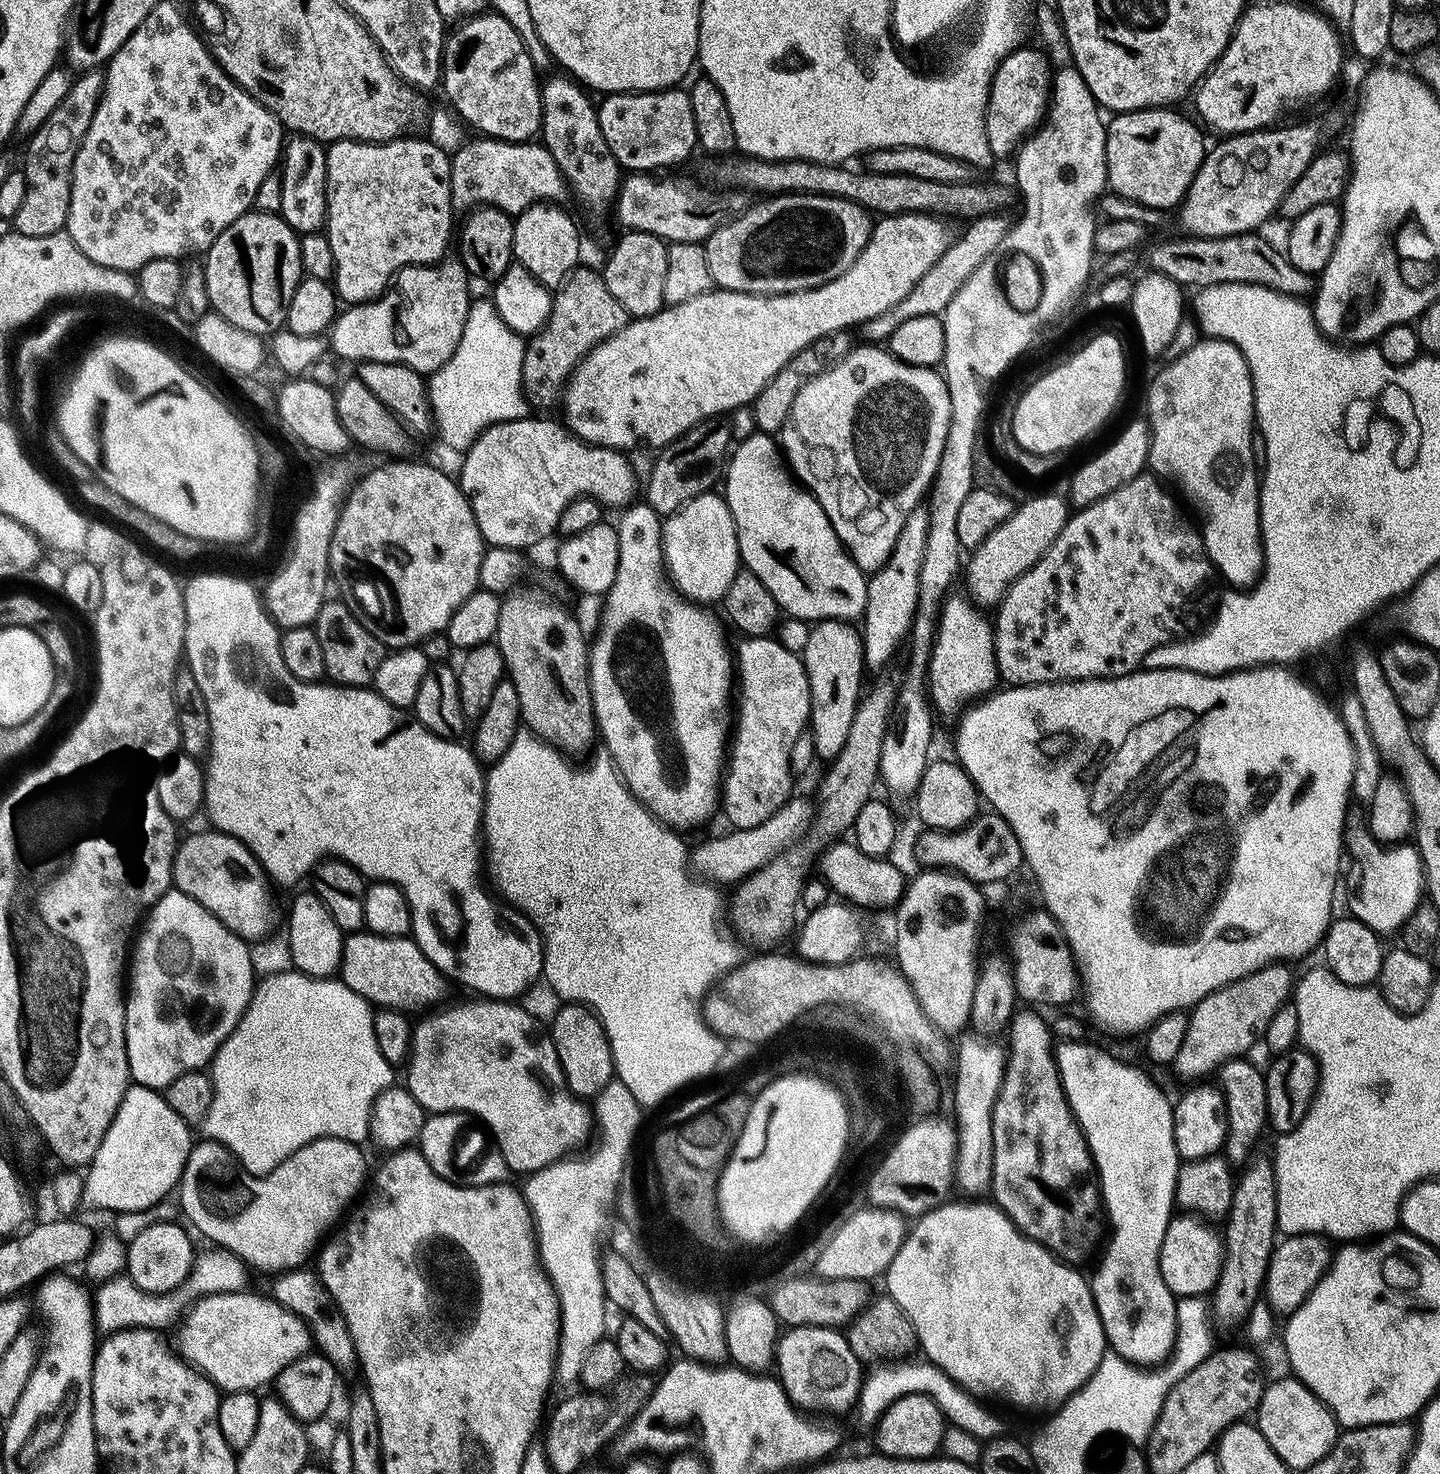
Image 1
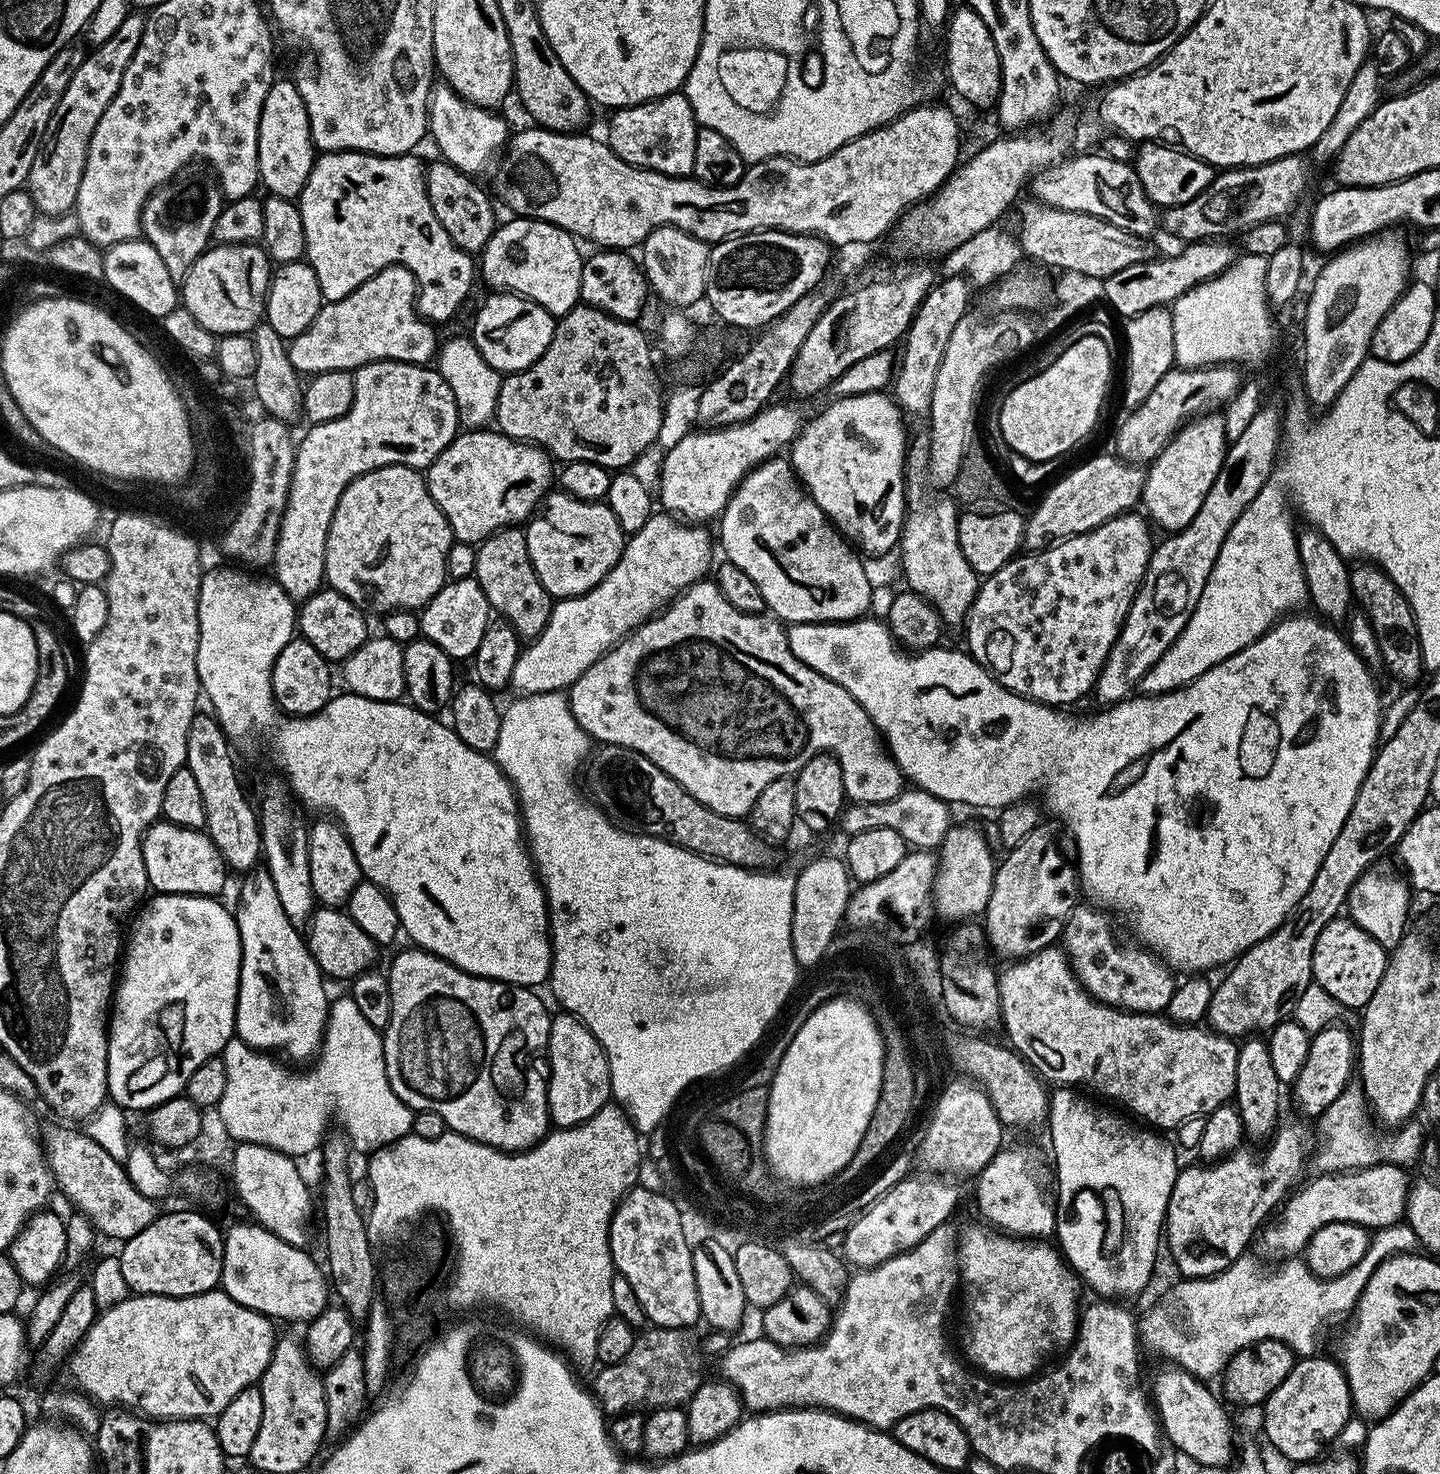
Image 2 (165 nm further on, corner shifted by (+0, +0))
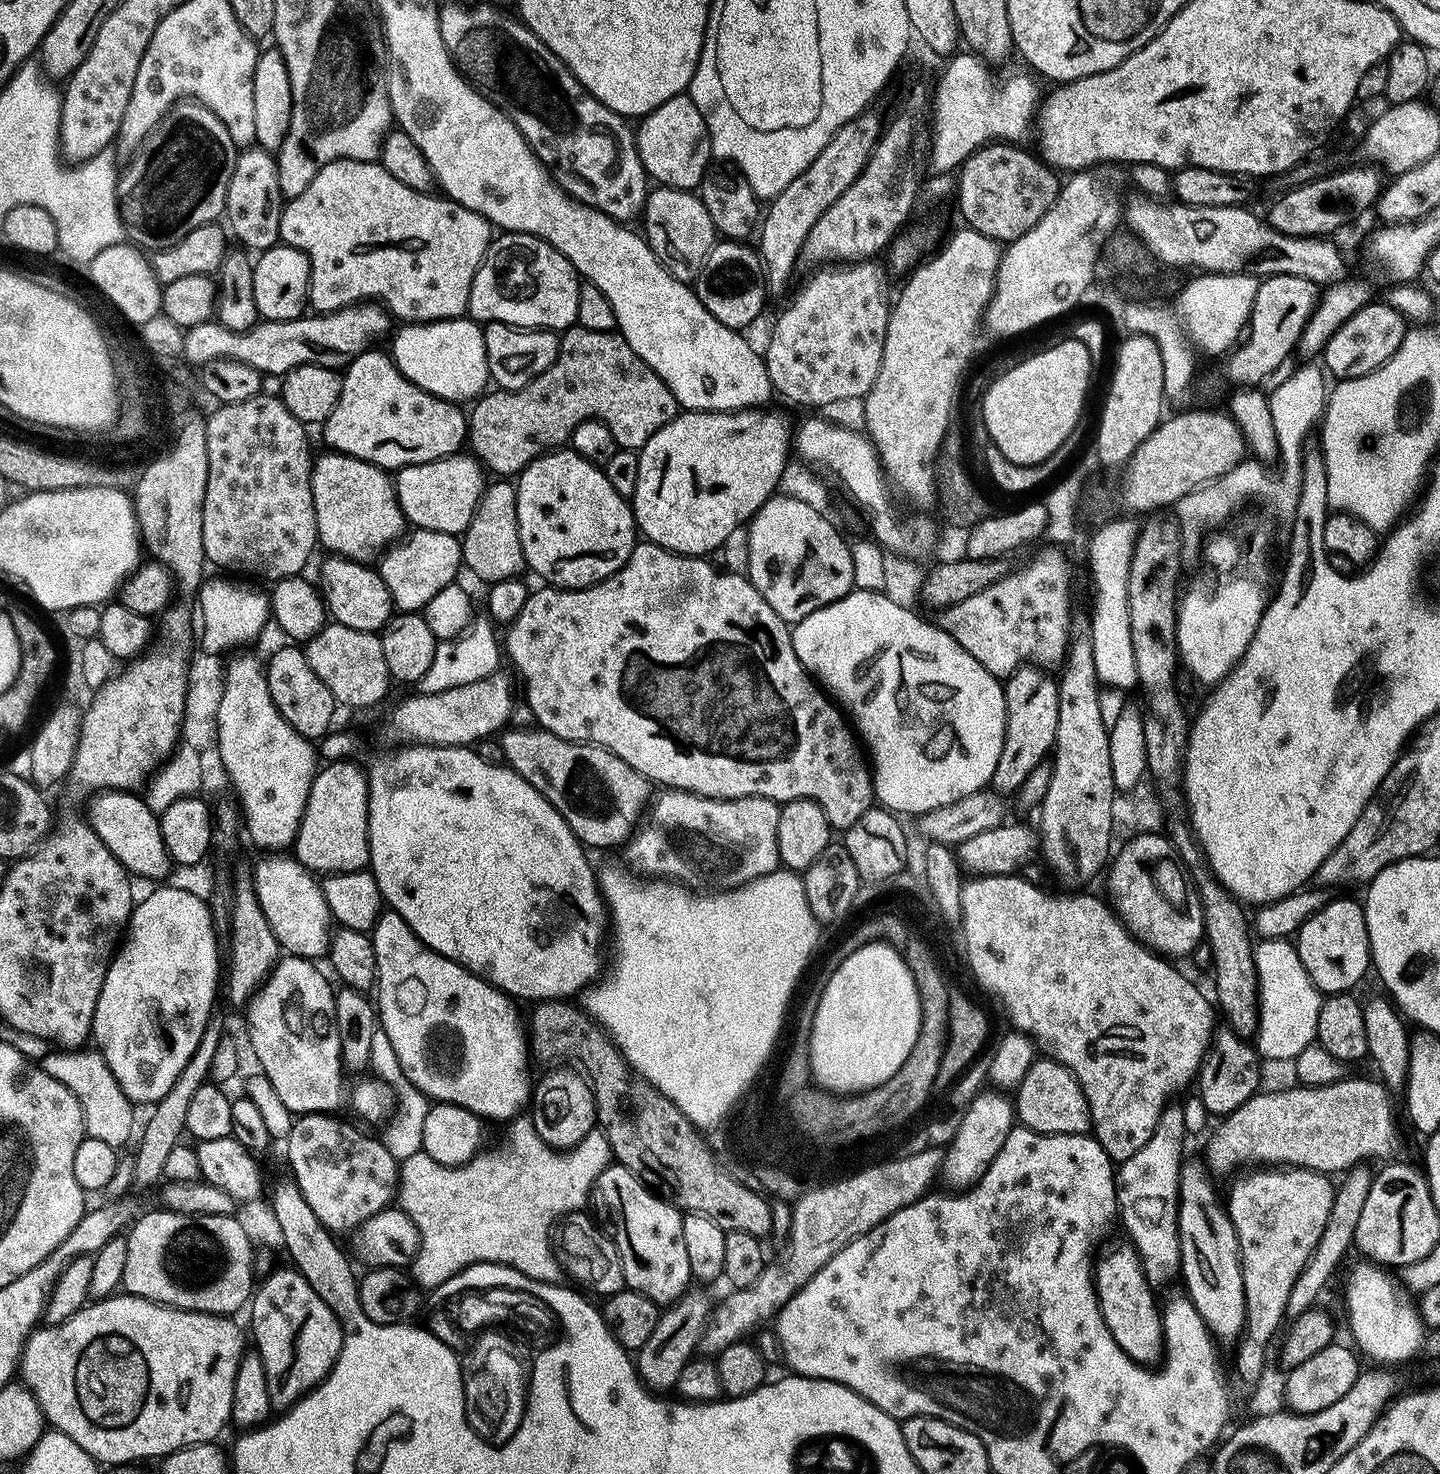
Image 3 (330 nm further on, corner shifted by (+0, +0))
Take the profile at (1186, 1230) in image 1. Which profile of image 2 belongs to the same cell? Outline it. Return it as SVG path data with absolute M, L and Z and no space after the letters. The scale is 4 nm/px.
M1281 1123L1268 1146L1268 1153L1260 1161L1256 1161L1256 1156L1250 1149L1240 1146L1222 1160L1195 1162L1189 1168L1181 1167L1177 1171L1166 1217L1166 1252L1172 1255L1181 1277L1206 1280L1209 1276L1217 1276L1219 1272L1226 1271L1236 1259L1249 1251L1248 1243L1251 1240L1253 1243L1265 1221L1283 1205L1293 1191L1292 1183L1299 1178L1300 1171L1304 1168L1304 1159L1307 1156L1309 1159L1310 1156L1307 1130L1300 1124Z

